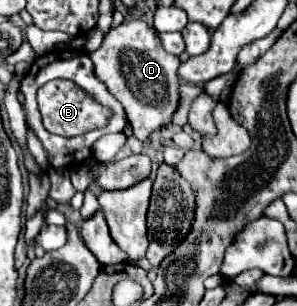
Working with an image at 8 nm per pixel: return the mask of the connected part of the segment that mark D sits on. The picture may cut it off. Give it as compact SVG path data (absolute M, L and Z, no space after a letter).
M125 20L113 28L103 44L89 54L95 64L95 76L123 104L127 120L139 140L153 130L171 124L171 116L179 102L179 56L163 50L155 28L143 20Z

